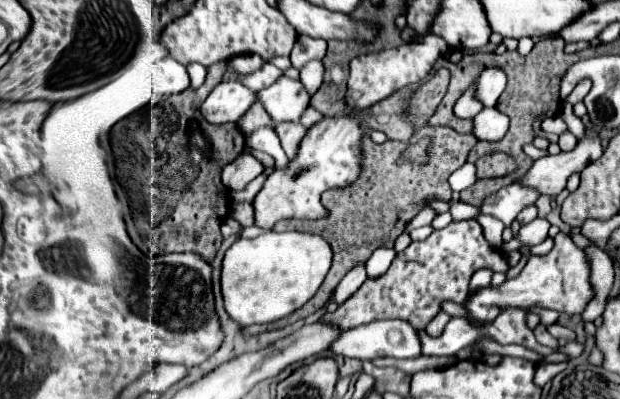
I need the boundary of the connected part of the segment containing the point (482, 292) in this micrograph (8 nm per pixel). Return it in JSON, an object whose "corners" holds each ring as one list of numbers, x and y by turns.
{"corners":[[559,233,555,237,555,247,541,257,531,257,523,271,519,273,519,277,505,281,499,289,487,287,487,289,479,289,475,295,471,295,465,303,467,311,471,313,471,317,483,321,483,323,491,323,497,315,499,309,503,305,515,305,519,309,527,309,527,307,545,307,545,309,555,309,559,313,569,313,569,315,581,315,583,309,587,307,587,303,593,299,595,291,591,287,589,281,591,275,591,267,589,267,589,259,585,255,583,249,579,249,569,235]]}

